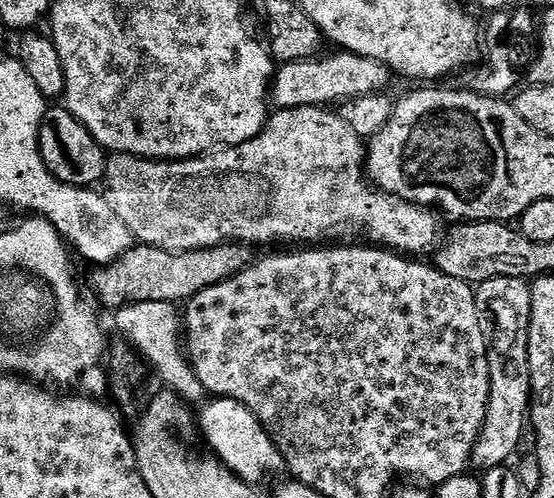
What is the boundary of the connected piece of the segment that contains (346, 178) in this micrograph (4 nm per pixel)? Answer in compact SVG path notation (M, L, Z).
M325 106L278 109L250 143L209 151L195 159L141 159L139 155L111 154L106 161L104 194L112 213L124 221L139 244L165 251L191 251L232 242L290 245L293 239L314 245L329 231L350 230L367 235L371 244L395 253L418 257L421 251L433 252L444 239L443 220L433 210L371 185L364 170L367 154L364 139L333 110Z

